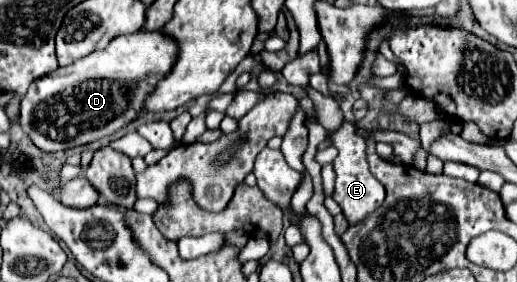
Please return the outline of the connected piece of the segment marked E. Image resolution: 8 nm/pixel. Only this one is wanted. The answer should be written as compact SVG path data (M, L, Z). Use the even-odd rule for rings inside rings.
M344 122L344 126L332 134L334 146L338 150L338 156L334 158L334 172L336 172L336 190L334 190L334 200L340 204L346 220L350 224L358 224L360 220L364 220L364 216L368 216L370 212L374 212L382 202L384 202L384 186L372 176L370 168L368 168L368 160L366 160L366 142L364 138L360 138L354 132L354 124Z

